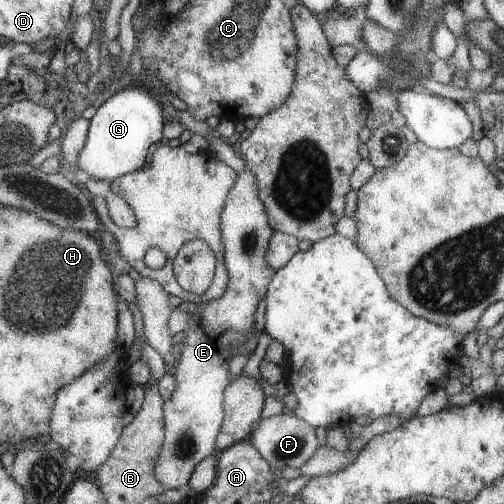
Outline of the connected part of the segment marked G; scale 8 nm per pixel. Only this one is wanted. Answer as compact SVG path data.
M146 85L129 86L112 94L88 121L85 144L79 151L75 169L87 173L88 178L108 178L109 181L145 166L147 148L162 137L161 128L164 125L160 103L153 94L149 94Z

